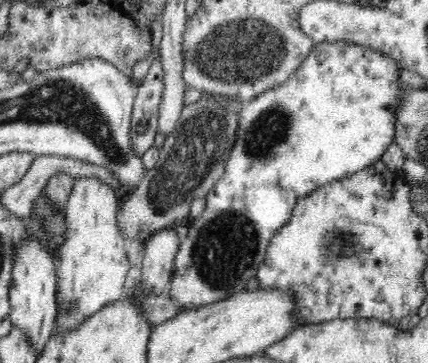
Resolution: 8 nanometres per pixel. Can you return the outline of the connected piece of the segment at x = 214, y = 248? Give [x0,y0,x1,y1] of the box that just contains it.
[167,41,404,312]

